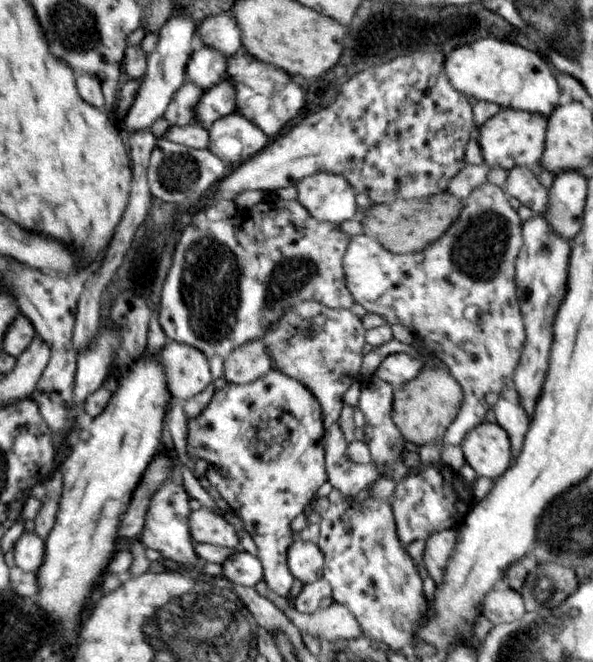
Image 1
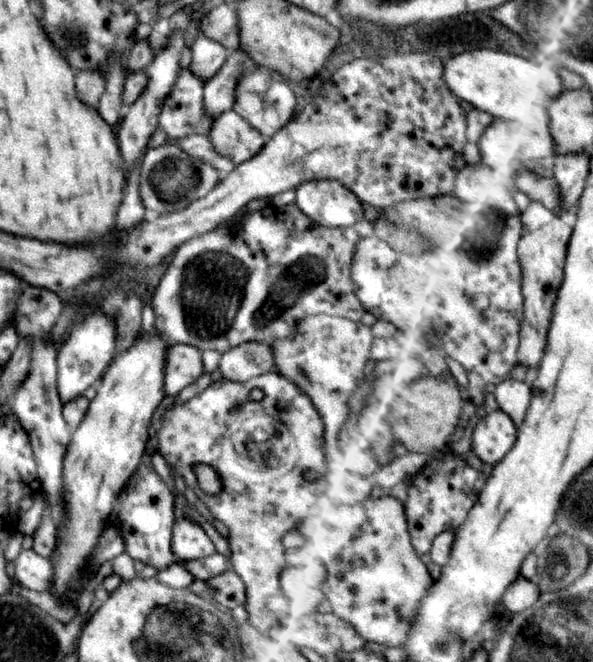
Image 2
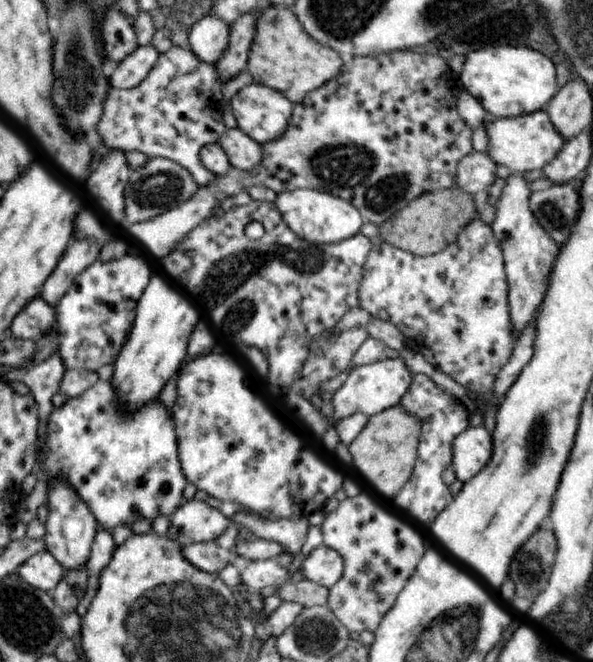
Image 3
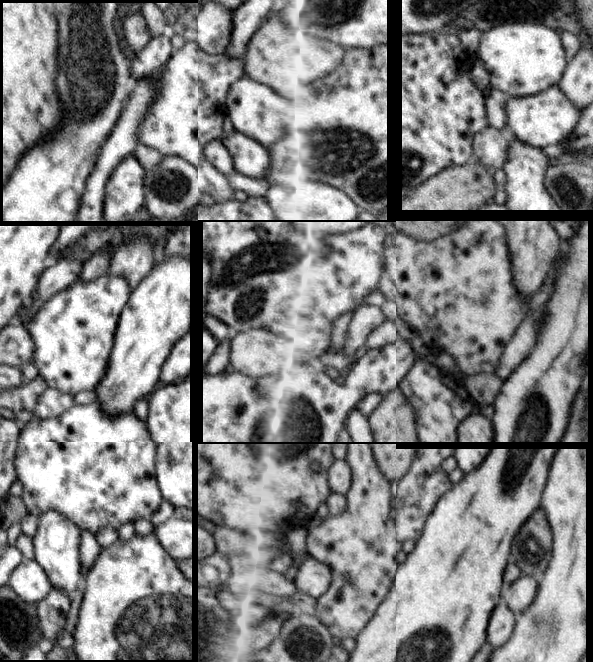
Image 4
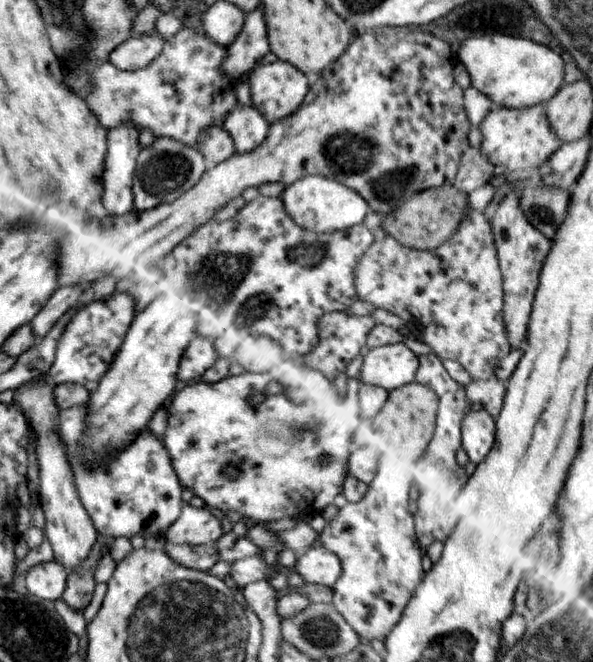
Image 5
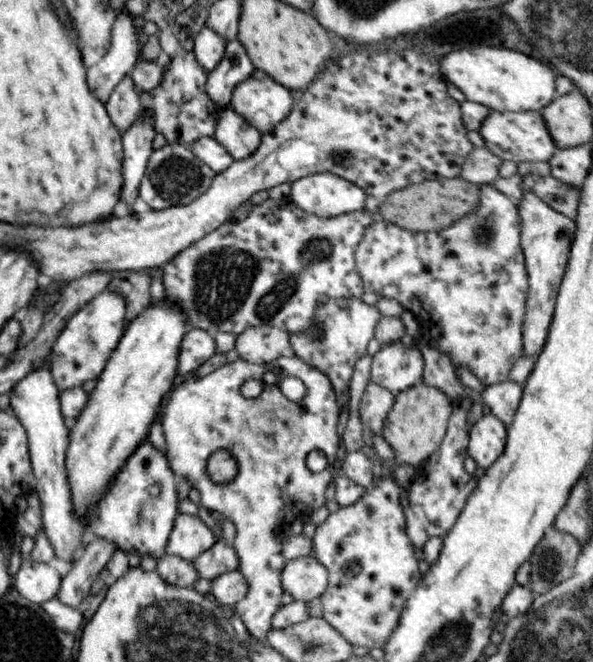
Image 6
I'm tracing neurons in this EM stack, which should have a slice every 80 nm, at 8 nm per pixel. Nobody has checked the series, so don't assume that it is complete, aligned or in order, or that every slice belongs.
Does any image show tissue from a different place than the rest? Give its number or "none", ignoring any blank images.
none

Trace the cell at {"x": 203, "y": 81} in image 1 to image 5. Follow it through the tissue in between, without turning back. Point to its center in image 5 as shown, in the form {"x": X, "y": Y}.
{"x": 223, "y": 22}

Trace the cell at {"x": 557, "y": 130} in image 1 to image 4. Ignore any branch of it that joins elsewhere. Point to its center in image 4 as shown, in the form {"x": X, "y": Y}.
{"x": 584, "y": 82}

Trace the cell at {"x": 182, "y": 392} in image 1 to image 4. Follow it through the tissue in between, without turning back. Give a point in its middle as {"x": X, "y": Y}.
{"x": 182, "y": 360}

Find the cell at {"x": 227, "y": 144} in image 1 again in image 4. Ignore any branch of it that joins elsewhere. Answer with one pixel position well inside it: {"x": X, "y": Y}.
{"x": 250, "y": 158}

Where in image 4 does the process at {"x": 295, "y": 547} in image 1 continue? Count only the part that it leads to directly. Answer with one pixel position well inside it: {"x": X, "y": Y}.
{"x": 313, "y": 579}

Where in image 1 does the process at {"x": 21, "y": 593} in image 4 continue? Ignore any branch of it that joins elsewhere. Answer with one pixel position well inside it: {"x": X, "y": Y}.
{"x": 29, "y": 550}

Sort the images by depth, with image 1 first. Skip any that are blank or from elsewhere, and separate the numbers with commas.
1, 2, 6, 5, 3, 4

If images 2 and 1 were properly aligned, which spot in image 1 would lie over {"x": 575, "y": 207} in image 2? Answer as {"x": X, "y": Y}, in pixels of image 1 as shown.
{"x": 572, "y": 215}

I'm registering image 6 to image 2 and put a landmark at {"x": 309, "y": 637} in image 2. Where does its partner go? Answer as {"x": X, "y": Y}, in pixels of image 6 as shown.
{"x": 305, "y": 646}

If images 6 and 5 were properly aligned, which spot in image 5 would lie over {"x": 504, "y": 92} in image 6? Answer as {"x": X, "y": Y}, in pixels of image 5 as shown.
{"x": 510, "y": 85}

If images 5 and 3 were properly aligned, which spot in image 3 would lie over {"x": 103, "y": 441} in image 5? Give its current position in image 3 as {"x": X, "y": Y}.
{"x": 114, "y": 432}

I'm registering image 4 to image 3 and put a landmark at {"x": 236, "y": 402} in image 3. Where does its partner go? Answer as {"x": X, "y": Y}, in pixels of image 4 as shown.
{"x": 221, "y": 429}

